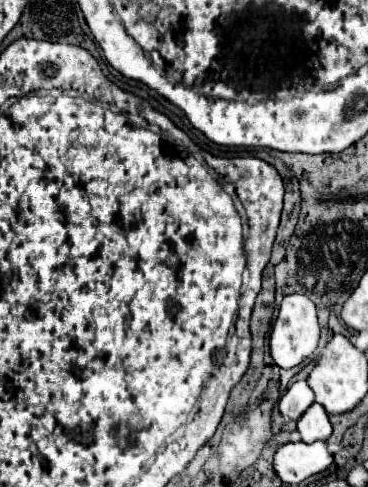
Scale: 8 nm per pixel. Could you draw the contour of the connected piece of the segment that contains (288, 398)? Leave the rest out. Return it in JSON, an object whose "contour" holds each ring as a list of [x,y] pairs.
{"contour":[[[297,381],[279,399],[279,413],[285,421],[297,421],[299,415],[303,415],[303,411],[307,411],[307,407],[313,403],[315,395],[311,387],[307,387],[307,381]]]}

